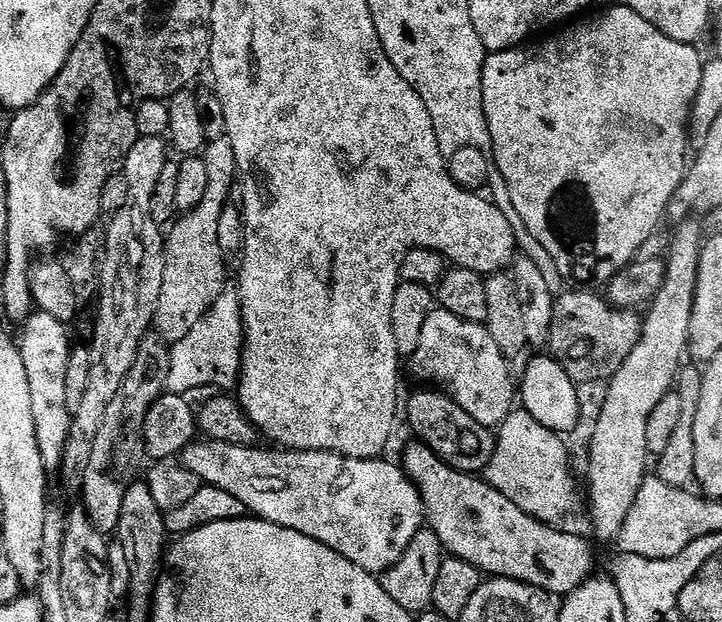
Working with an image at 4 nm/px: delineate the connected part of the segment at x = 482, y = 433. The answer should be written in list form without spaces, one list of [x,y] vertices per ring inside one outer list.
[[[439,390],[416,392],[408,400],[408,424],[419,443],[424,444],[439,460],[457,468],[459,472],[480,474],[487,469],[490,458],[496,449],[493,429],[482,426],[458,406],[448,395]]]

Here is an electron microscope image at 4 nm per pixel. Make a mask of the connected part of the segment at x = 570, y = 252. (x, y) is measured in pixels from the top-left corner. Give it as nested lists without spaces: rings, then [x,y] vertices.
[[[609,6],[605,12],[599,12],[597,11],[595,14],[592,14],[597,14],[597,16],[589,15],[587,18],[577,19],[575,22],[561,27],[557,31],[561,31],[557,36],[552,36],[549,40],[544,40],[541,44],[534,45],[533,48],[528,48],[529,46],[517,46],[515,48],[507,48],[504,52],[493,52],[485,55],[484,69],[482,70],[482,106],[486,114],[486,126],[490,130],[490,142],[492,143],[490,156],[494,161],[495,171],[502,178],[506,178],[506,186],[510,190],[510,202],[514,202],[514,210],[518,210],[518,218],[522,218],[522,222],[526,222],[526,230],[530,230],[530,234],[534,234],[534,238],[538,238],[538,242],[544,247],[546,254],[550,254],[550,258],[554,258],[554,266],[558,266],[558,274],[562,274],[562,278],[569,285],[583,286],[588,290],[599,289],[599,284],[600,287],[608,285],[626,265],[637,259],[641,255],[640,247],[655,234],[656,227],[663,222],[664,216],[666,220],[666,217],[669,215],[672,200],[676,196],[676,191],[679,190],[680,184],[684,180],[685,171],[690,164],[688,121],[692,104],[695,102],[696,95],[699,94],[699,88],[706,84],[706,78],[704,78],[704,60],[700,57],[699,47],[696,44],[683,44],[666,34],[662,34],[662,30],[658,30],[658,26],[646,22],[646,18],[642,18],[642,14],[638,14],[629,8]]]

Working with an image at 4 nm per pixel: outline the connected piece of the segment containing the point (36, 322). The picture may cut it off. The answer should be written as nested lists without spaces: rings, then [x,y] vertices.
[[[36,310],[27,320],[23,321],[24,333],[18,336],[18,347],[22,354],[22,363],[26,366],[26,379],[30,382],[30,407],[34,410],[34,426],[38,436],[38,450],[44,459],[44,467],[56,470],[66,450],[66,438],[70,434],[73,409],[66,402],[66,366],[70,366],[70,354],[73,345],[68,344],[69,325],[58,322],[50,314]]]

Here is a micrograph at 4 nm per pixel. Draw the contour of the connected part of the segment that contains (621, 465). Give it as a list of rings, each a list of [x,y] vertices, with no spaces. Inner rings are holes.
[[[684,222],[672,236],[672,245],[666,255],[666,278],[662,282],[662,290],[652,299],[647,309],[648,317],[643,317],[644,329],[640,335],[638,346],[622,362],[618,374],[607,381],[608,393],[604,396],[604,405],[600,408],[600,417],[596,420],[596,429],[592,432],[592,445],[588,448],[588,480],[592,485],[588,492],[592,495],[592,524],[596,527],[596,536],[600,540],[615,541],[626,522],[626,514],[630,514],[630,506],[634,506],[634,498],[638,498],[638,490],[642,486],[646,473],[650,468],[650,457],[646,446],[646,422],[650,422],[650,414],[654,414],[654,406],[662,402],[668,393],[673,391],[682,367],[680,359],[688,352],[688,331],[690,318],[694,310],[696,283],[698,282],[698,262],[702,247],[700,228],[693,222]]]

